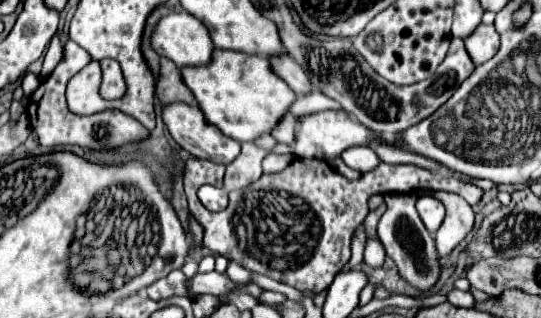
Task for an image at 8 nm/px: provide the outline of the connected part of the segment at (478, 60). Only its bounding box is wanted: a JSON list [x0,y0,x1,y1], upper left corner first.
[464,23,500,65]

